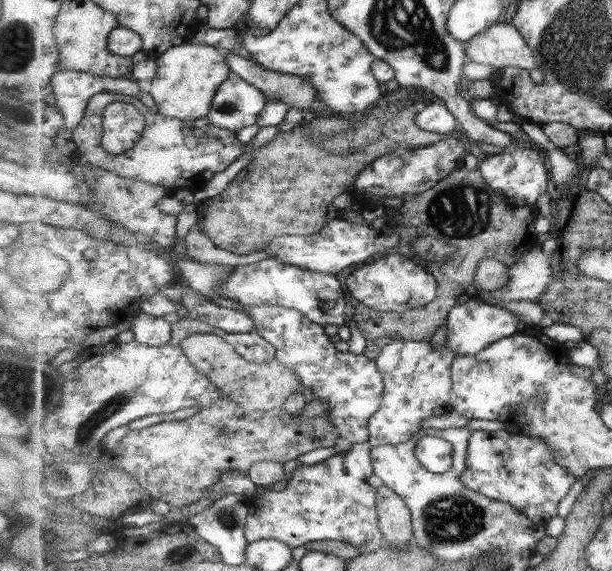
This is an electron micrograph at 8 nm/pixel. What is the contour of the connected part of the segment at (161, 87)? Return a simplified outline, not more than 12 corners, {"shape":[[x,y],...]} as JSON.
{"shape":[[177,45],[143,87],[158,113],[205,122],[231,75],[222,49]]}

